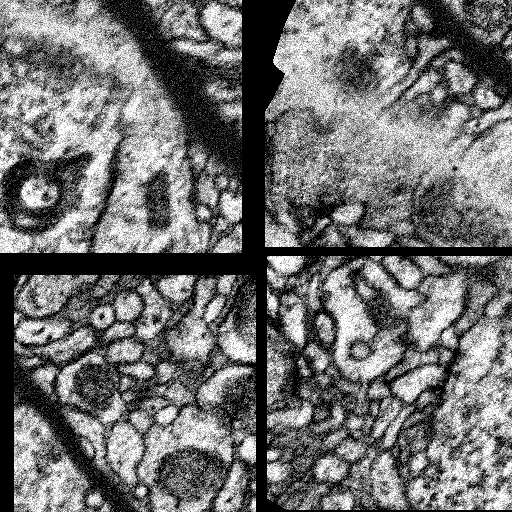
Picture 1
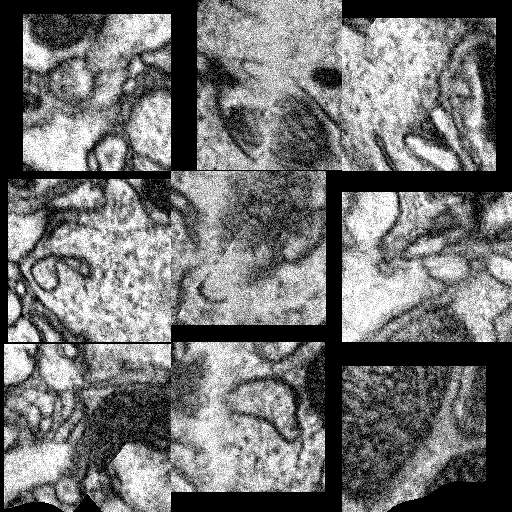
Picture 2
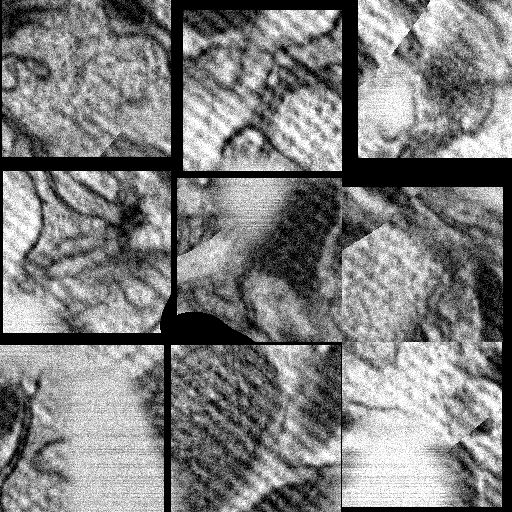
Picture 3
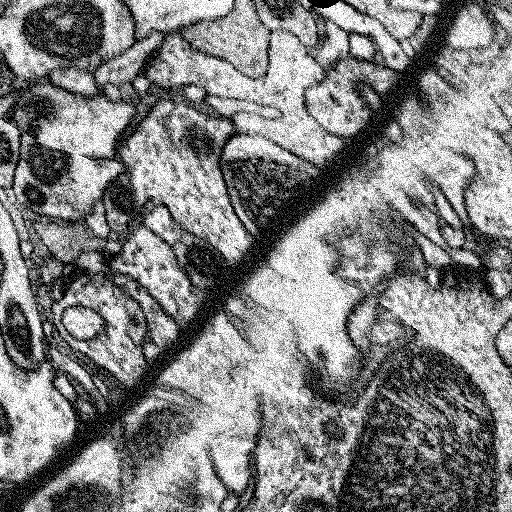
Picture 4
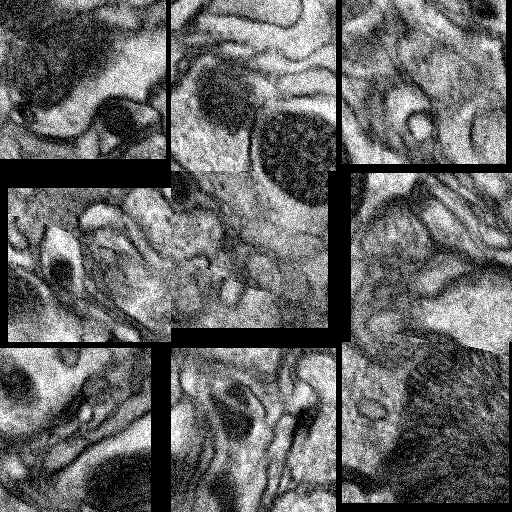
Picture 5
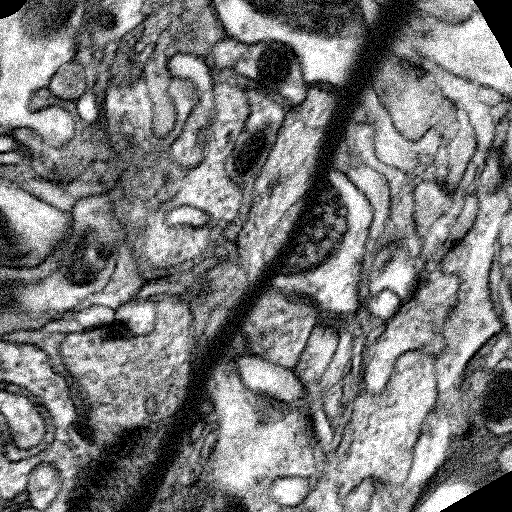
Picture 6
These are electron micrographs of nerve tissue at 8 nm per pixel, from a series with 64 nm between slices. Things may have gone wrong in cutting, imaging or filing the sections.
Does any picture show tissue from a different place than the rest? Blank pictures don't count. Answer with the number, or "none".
1

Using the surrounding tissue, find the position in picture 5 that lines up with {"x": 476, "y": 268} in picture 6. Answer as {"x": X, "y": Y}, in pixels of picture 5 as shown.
{"x": 438, "y": 29}

